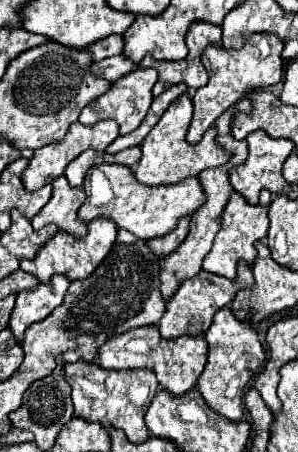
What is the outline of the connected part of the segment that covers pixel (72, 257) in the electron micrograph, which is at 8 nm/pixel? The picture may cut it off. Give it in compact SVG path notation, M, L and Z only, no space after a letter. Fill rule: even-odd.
M103 218L89 222L89 230L85 238L75 238L69 232L59 230L51 240L43 244L43 248L39 248L33 260L21 260L21 270L37 276L39 282L43 284L47 284L53 274L65 274L69 280L83 280L91 276L91 272L103 262L115 238L117 238L117 226L113 224L113 220L103 220Z

